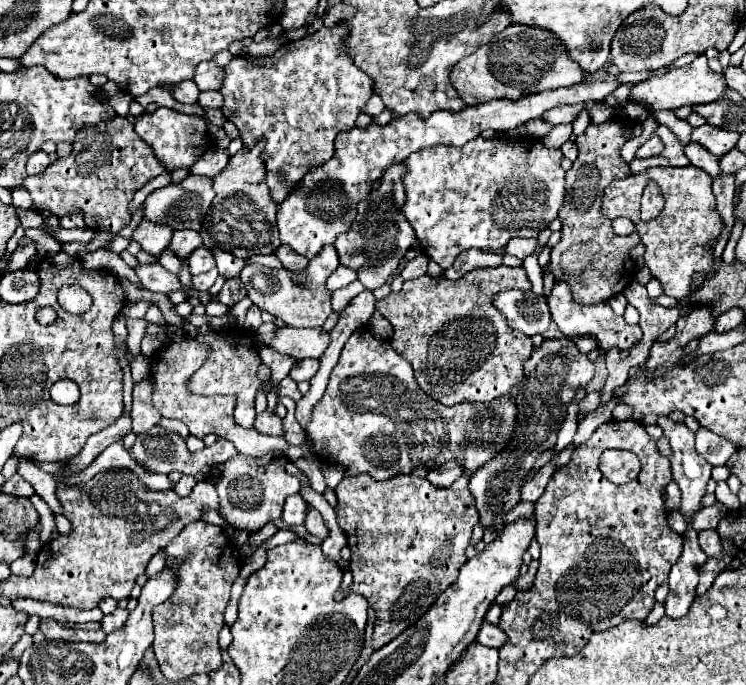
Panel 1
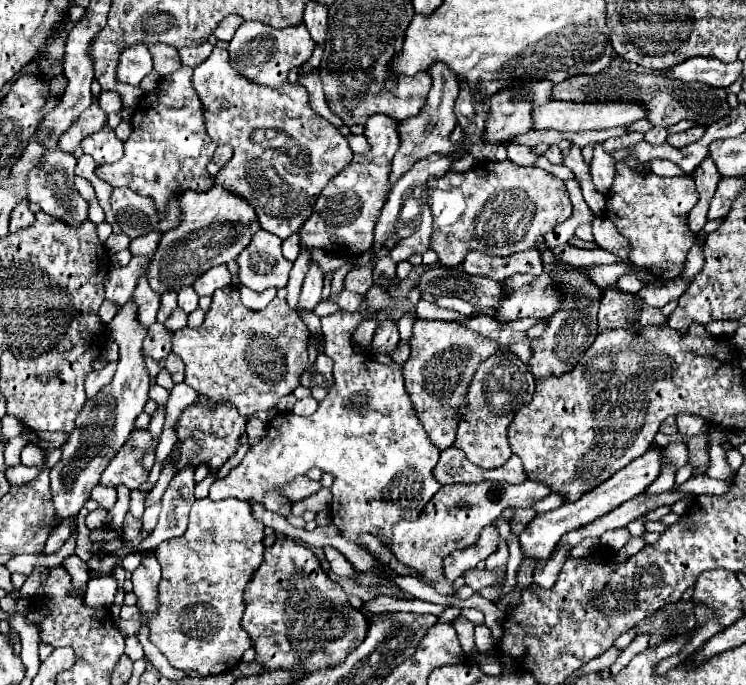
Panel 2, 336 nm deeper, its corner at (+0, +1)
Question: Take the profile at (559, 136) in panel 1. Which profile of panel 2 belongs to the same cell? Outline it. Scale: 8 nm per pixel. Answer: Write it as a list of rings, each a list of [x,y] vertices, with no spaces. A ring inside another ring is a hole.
[[[520,79],[516,81],[514,87],[504,89],[492,97],[484,97],[482,93],[476,95],[478,101],[482,101],[488,107],[488,119],[486,119],[486,129],[484,129],[484,141],[498,145],[506,141],[508,137],[514,137],[518,133],[528,133],[532,129],[532,107],[544,105],[552,101],[552,83],[550,81],[526,81]]]

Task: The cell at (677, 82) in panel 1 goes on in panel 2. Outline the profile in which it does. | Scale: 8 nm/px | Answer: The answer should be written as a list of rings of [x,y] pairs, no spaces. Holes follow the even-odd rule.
[[[548,101],[548,105],[540,105],[536,113],[532,113],[532,129],[546,131],[554,129],[560,133],[566,131],[586,131],[586,129],[610,129],[624,127],[638,119],[646,117],[646,109],[634,101],[608,101],[608,103],[572,103],[572,101]]]

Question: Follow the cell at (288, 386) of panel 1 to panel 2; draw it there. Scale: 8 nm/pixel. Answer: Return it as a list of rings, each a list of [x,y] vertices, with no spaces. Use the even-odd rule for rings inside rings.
[[[228,285],[224,289],[216,289],[212,295],[212,309],[206,313],[202,327],[198,329],[180,329],[172,337],[172,351],[182,357],[186,365],[184,383],[206,395],[210,401],[230,401],[236,409],[248,417],[258,411],[272,409],[284,395],[292,393],[300,385],[300,375],[308,363],[308,327],[300,319],[300,315],[288,307],[286,299],[276,297],[266,309],[252,311],[242,305],[238,287]]]

